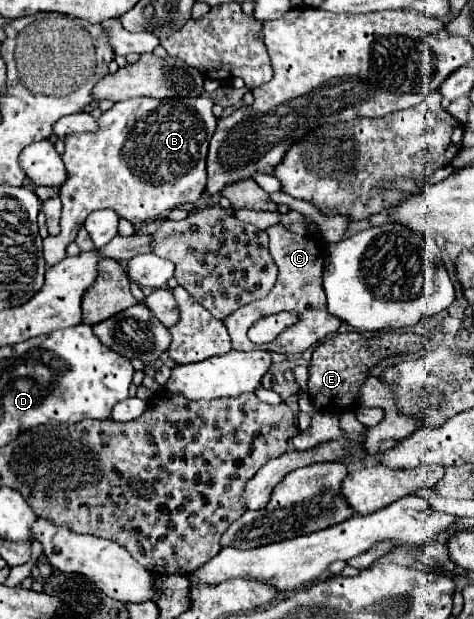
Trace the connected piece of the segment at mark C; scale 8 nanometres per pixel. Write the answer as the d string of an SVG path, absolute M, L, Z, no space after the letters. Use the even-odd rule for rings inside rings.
M279 224L269 226L265 232L269 236L269 252L271 252L271 256L279 268L277 282L265 298L255 300L247 306L241 306L233 314L229 314L223 322L229 330L233 350L267 350L267 352L281 352L281 354L305 352L307 348L315 346L317 342L323 342L327 336L337 334L337 330L341 326L341 320L327 312L327 300L325 300L325 292L323 292L323 282L321 282L323 262L325 262L323 250L309 236L291 234L289 230L283 230L283 226L279 226ZM283 310L299 312L299 322L295 326L289 326L287 330L283 330L269 344L259 346L247 338L247 330L251 328L253 322L257 322L259 318L283 312Z

